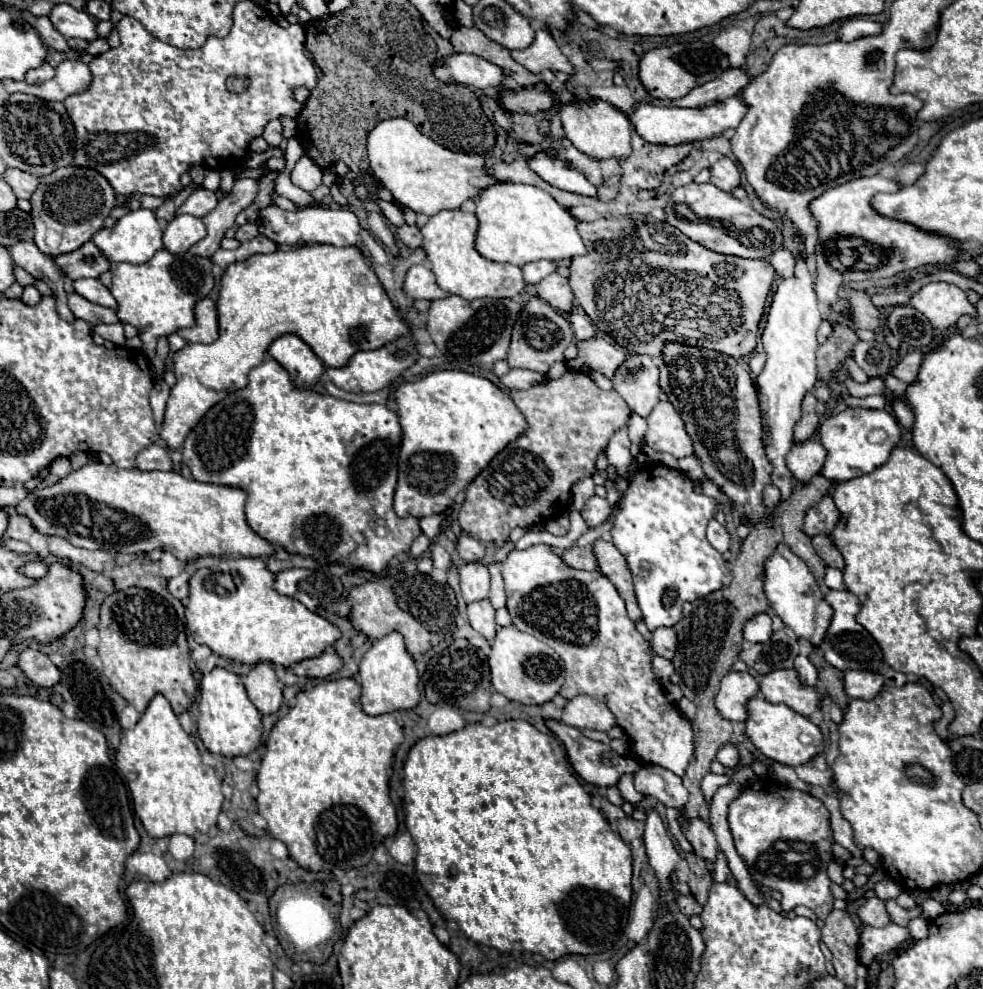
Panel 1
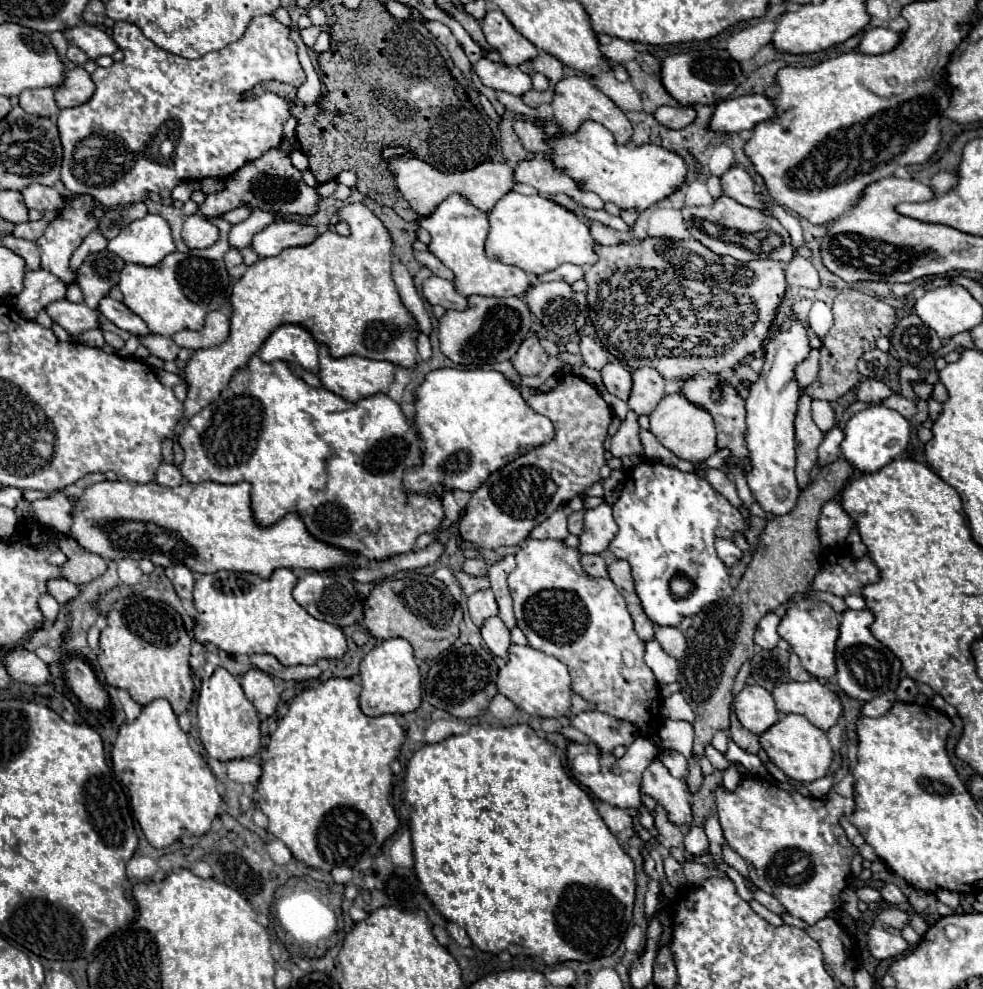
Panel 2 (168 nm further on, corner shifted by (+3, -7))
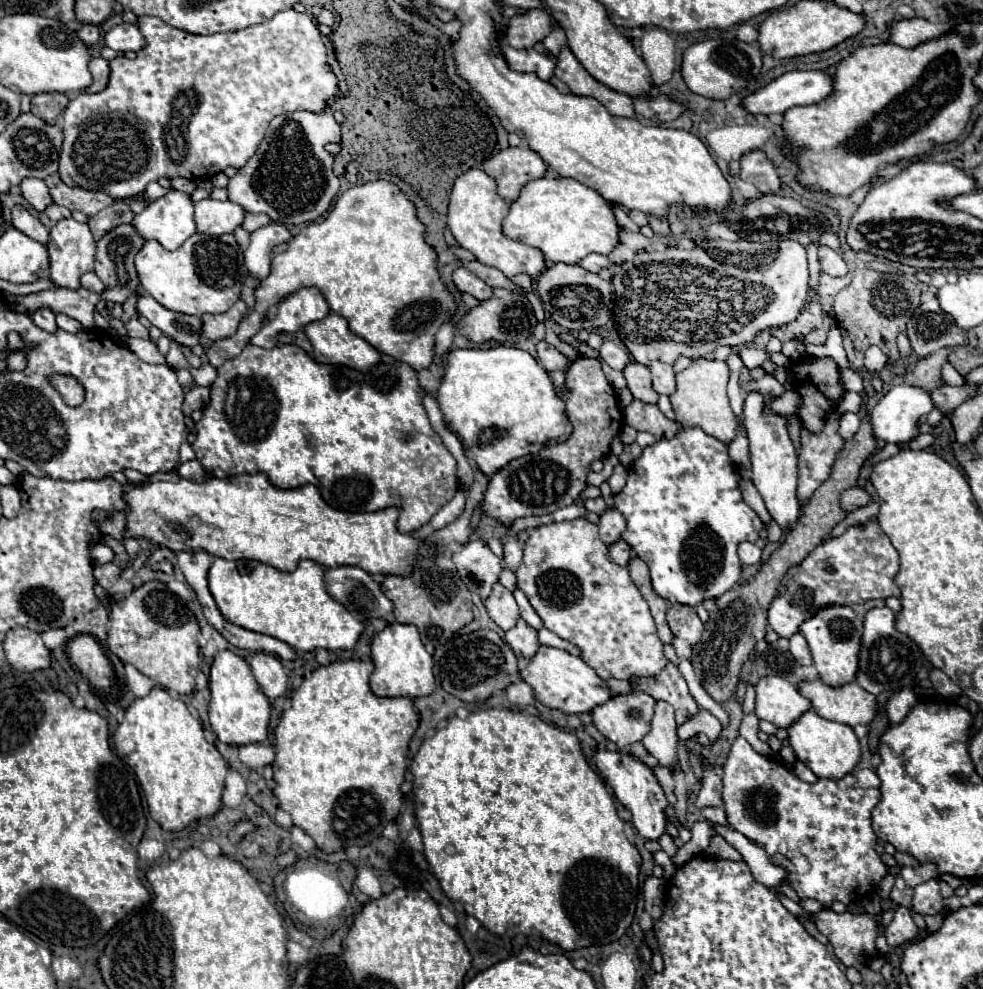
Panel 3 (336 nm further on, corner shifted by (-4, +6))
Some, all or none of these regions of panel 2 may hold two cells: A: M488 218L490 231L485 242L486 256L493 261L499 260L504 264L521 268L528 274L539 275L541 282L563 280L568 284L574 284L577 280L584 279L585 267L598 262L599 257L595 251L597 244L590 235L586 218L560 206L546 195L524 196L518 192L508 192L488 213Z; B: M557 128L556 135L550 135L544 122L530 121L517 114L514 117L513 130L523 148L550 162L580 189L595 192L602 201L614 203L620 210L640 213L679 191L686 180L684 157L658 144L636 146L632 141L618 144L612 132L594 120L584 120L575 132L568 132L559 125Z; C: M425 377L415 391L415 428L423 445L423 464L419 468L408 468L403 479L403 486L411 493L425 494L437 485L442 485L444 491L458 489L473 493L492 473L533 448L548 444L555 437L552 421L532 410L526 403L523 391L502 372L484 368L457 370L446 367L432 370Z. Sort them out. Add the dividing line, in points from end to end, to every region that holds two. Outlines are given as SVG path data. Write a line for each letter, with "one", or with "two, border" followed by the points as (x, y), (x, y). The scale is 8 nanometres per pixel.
A: two, border (584, 267), (575, 263), (564, 262), (539, 275)
B: one
C: one

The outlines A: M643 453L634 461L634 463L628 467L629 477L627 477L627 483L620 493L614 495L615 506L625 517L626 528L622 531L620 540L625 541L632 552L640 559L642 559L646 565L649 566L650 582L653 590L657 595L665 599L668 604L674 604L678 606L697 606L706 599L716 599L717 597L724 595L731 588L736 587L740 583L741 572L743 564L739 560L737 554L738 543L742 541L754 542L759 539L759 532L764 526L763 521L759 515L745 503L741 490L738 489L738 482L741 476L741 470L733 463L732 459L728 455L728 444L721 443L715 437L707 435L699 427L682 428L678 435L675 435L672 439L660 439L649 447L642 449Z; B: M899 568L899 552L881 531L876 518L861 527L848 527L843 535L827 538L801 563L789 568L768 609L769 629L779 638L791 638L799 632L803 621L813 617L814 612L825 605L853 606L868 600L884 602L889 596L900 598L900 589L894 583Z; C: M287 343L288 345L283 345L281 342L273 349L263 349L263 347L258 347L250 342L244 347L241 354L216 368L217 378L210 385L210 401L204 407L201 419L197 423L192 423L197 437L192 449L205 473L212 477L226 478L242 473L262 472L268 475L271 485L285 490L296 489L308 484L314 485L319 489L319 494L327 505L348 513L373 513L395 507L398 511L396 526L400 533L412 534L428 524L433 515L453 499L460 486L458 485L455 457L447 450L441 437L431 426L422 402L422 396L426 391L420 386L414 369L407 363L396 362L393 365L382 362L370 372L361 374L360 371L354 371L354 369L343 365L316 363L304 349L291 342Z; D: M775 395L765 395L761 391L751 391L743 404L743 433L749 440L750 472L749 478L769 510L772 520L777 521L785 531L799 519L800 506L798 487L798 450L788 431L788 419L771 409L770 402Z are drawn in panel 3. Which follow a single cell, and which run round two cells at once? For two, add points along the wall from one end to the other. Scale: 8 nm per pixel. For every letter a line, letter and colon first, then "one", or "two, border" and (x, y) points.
A: one
B: one
C: one
D: one

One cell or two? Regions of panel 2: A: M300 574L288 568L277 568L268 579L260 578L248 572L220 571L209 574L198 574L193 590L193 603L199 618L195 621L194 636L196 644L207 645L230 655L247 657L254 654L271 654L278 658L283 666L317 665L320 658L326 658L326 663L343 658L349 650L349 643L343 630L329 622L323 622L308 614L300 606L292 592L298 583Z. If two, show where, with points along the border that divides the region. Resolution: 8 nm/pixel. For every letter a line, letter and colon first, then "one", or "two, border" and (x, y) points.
A: one

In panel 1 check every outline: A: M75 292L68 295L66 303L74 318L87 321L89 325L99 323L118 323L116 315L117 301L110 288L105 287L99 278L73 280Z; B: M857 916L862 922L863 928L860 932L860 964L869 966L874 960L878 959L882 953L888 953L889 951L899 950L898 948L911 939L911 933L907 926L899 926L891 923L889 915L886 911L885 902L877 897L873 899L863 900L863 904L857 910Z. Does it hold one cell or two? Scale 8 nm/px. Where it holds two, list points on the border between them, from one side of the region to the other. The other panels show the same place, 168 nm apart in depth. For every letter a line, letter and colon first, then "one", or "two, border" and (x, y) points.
A: two, border (75, 292), (93, 302), (109, 306), (115, 310)
B: two, border (891, 923), (884, 926), (865, 925), (863, 927)

